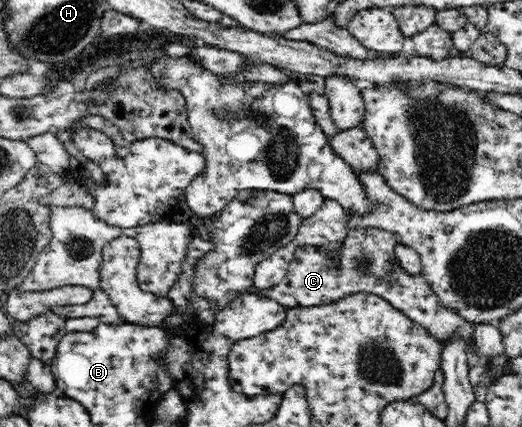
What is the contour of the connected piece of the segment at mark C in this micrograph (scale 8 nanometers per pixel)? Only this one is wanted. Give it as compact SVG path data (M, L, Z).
M381 228L348 229L339 270L331 268L331 259L328 259L322 247L301 246L295 250L293 262L284 279L275 287L261 289L257 293L286 308L304 308L326 306L354 292L369 292L389 300L393 307L399 308L409 319L423 326L437 341L449 343L451 339L461 338L465 345L471 343L474 324L465 321L457 312L445 309L422 274L410 275L399 266L395 250L397 245L398 237Z

